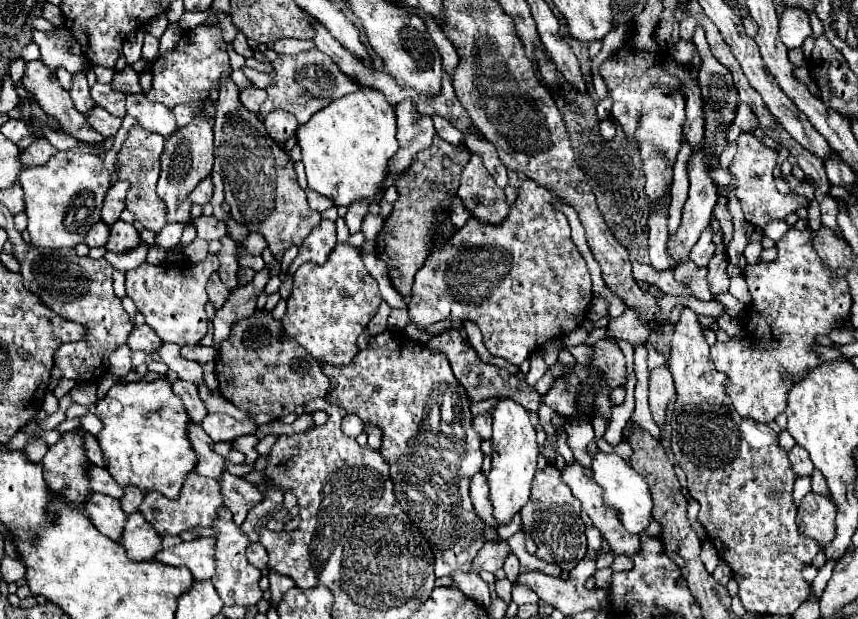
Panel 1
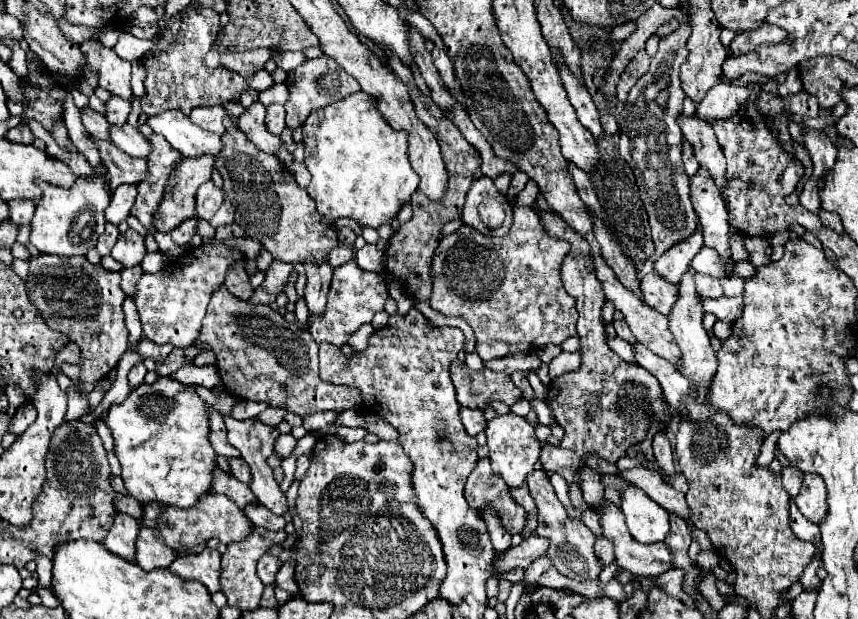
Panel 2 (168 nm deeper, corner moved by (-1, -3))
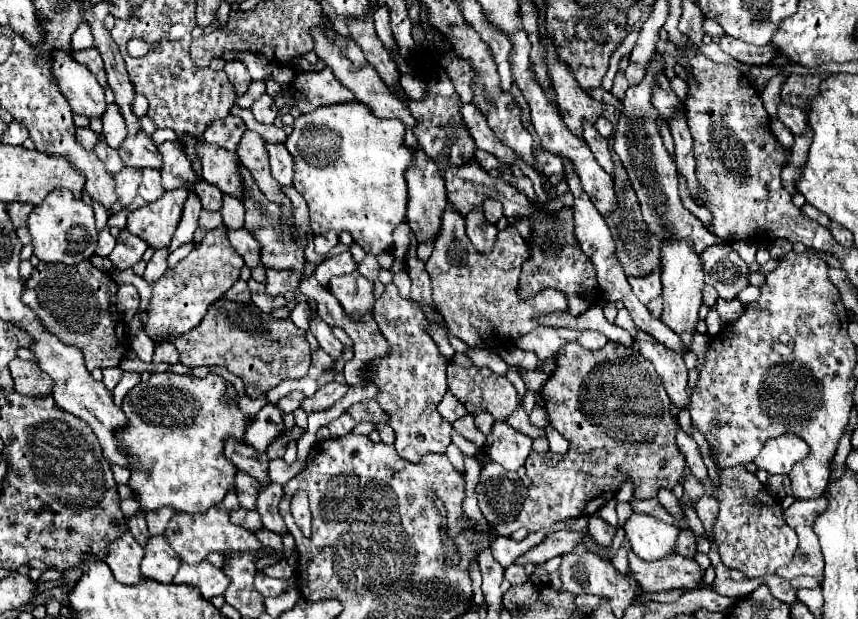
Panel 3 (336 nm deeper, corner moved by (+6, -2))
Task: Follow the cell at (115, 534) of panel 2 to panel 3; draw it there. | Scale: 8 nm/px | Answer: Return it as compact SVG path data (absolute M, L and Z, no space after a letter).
M125 532L119 540L115 540L115 544L111 544L105 562L111 568L117 582L133 586L143 580L143 574L139 568L143 554L145 554L143 548L137 544L131 532Z

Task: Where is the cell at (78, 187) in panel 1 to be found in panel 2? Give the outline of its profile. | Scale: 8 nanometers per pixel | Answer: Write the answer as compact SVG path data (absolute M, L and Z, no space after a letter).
M94 169L90 177L76 177L72 187L58 187L46 181L36 181L36 185L42 189L42 197L36 201L36 211L30 221L30 243L40 253L66 257L86 255L88 249L96 247L96 241L104 229L104 209L112 199L106 177Z

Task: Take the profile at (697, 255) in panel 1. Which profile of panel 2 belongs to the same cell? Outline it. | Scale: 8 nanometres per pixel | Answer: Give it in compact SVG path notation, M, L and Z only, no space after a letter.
M710 247L700 249L700 253L692 259L692 269L704 275L712 275L712 277L724 275L724 269L720 267L720 261L718 261L718 253L714 253L714 249Z

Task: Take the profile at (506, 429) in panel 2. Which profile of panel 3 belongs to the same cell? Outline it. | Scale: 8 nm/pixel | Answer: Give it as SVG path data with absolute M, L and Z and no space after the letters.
M495 422L483 448L493 462L507 470L519 470L531 452L531 442L529 436L513 430L507 422Z

